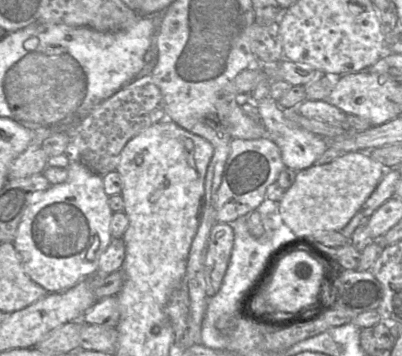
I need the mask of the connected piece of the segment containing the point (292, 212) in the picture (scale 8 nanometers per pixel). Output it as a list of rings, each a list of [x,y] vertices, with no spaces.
[[[368,152],[346,153],[330,163],[313,165],[298,171],[294,183],[285,191],[279,202],[279,213],[283,222],[297,236],[314,236],[314,233],[340,231],[344,228],[361,209],[385,174],[384,166],[371,158]]]

